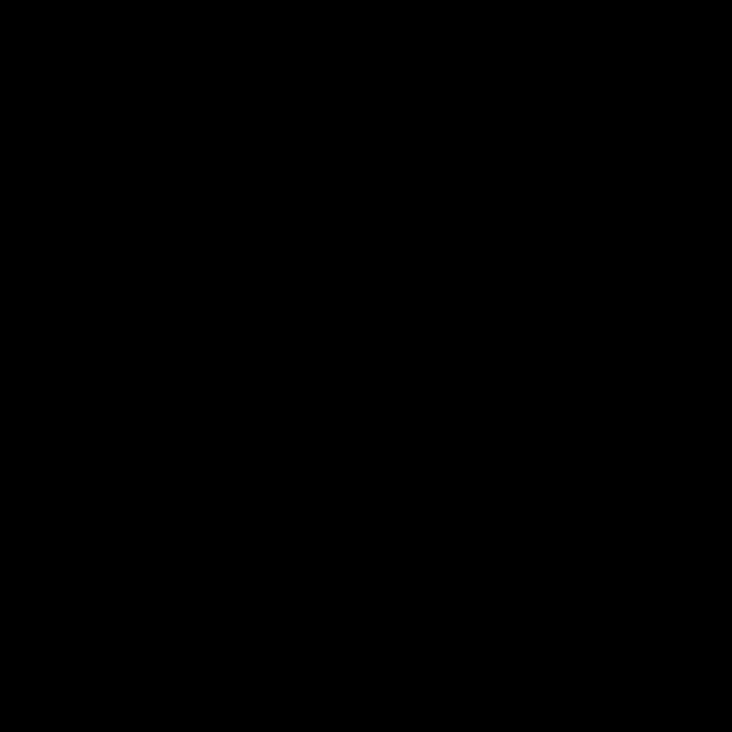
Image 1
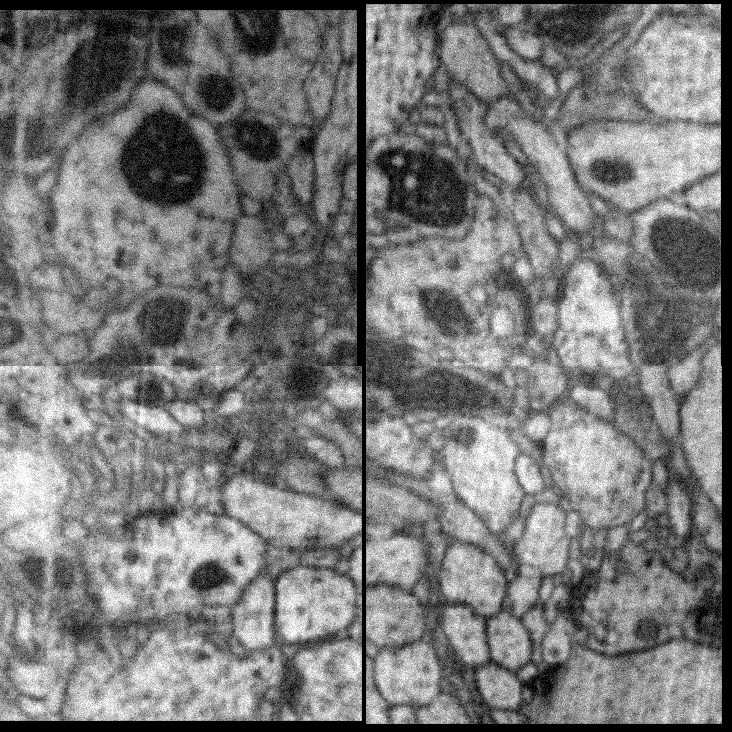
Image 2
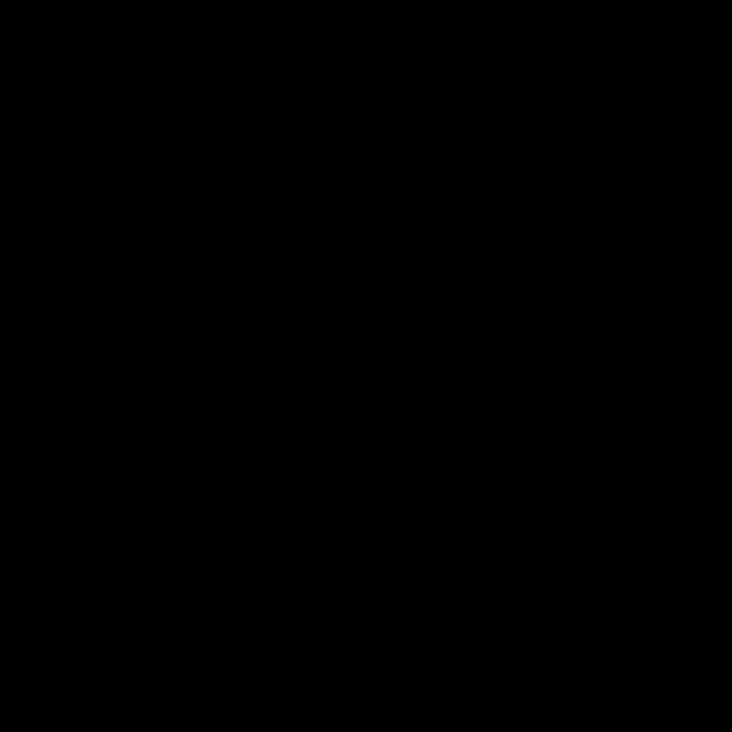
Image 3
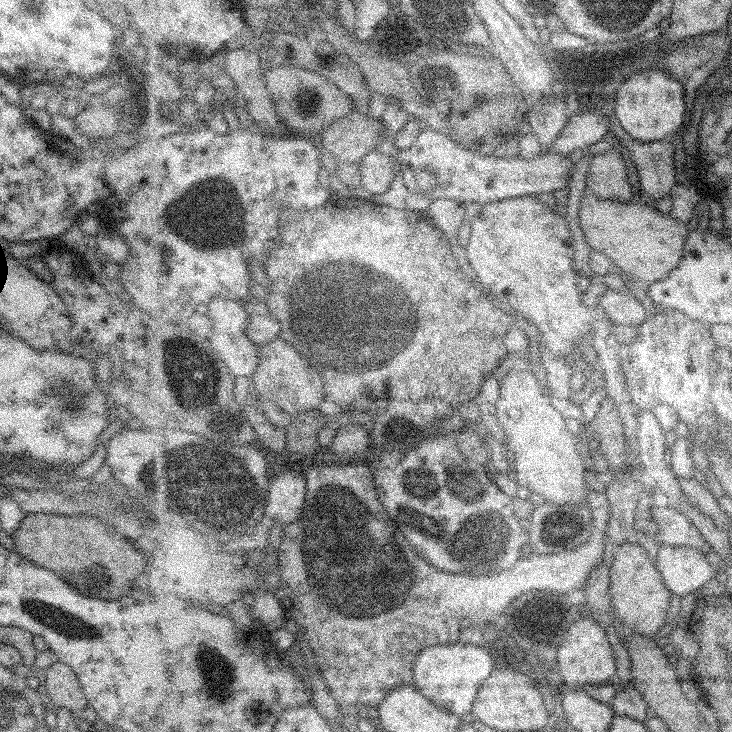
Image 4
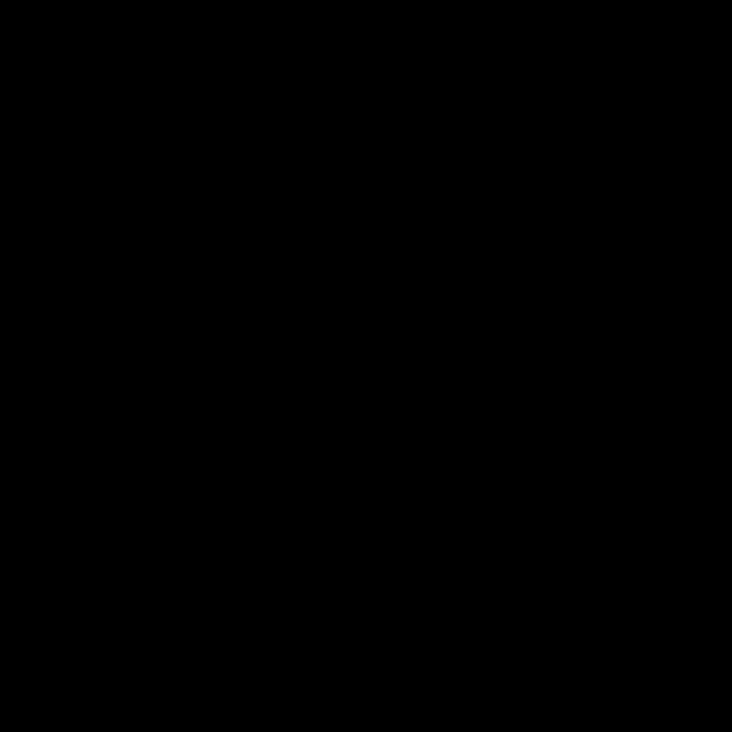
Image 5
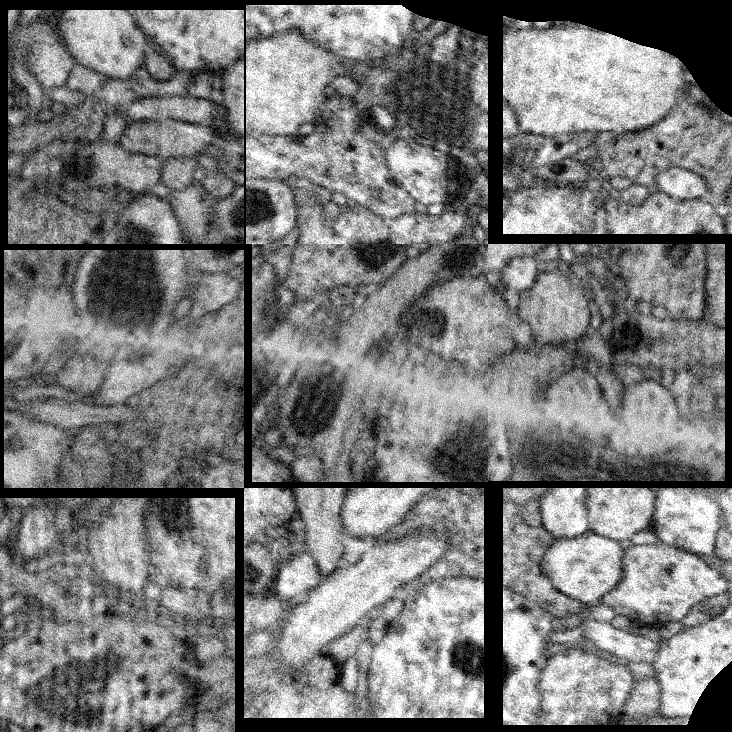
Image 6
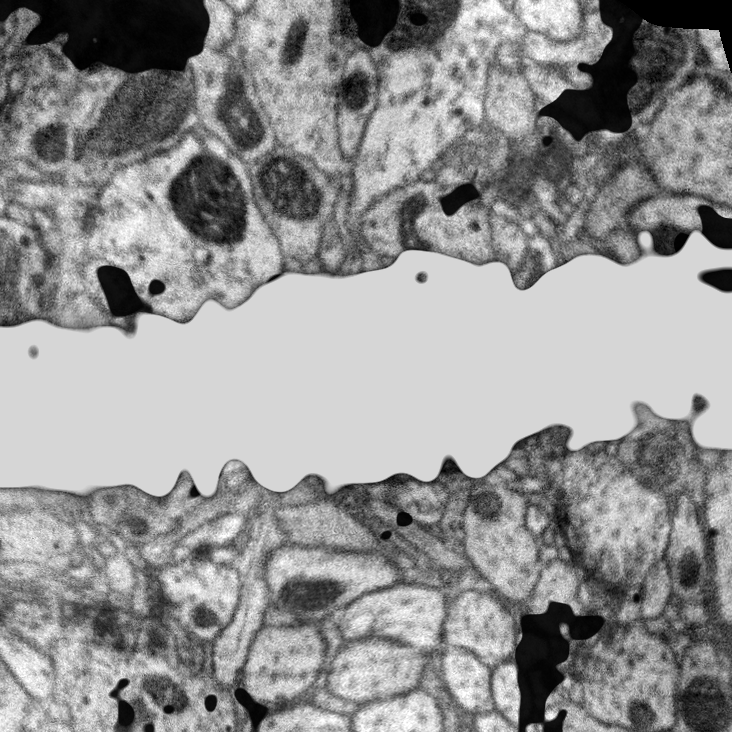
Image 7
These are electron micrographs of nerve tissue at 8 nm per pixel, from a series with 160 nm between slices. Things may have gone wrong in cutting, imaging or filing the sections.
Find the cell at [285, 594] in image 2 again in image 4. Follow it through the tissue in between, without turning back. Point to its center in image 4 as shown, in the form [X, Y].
[418, 721]

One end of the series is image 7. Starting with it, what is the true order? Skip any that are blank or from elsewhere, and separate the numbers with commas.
7, 2, 6, 4

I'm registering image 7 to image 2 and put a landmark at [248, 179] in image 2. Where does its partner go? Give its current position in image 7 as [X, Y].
[277, 226]

